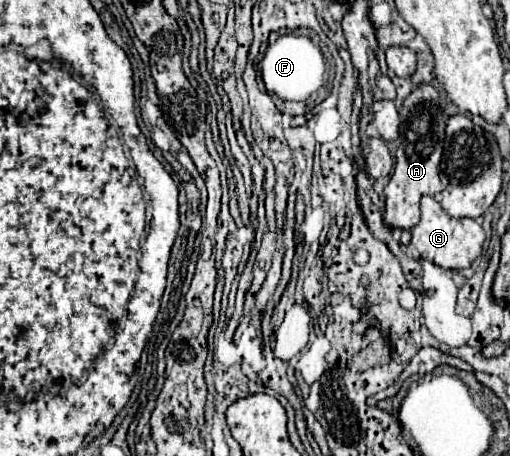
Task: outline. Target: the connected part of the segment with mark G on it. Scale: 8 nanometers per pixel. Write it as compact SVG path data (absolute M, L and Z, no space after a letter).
M430 195L422 197L420 209L422 209L422 219L412 229L412 245L418 249L420 257L442 269L468 269L472 265L472 261L482 253L484 229L474 219L450 217L440 207L440 203Z

